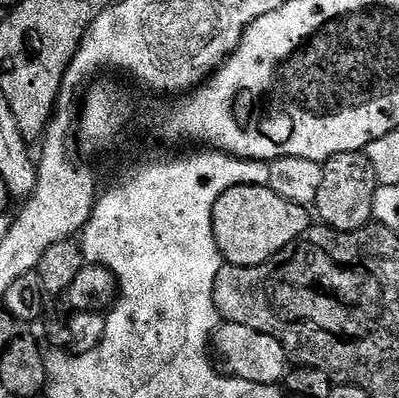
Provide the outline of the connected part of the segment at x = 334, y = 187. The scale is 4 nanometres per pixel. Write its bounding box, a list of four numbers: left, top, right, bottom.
[315,151,379,232]

